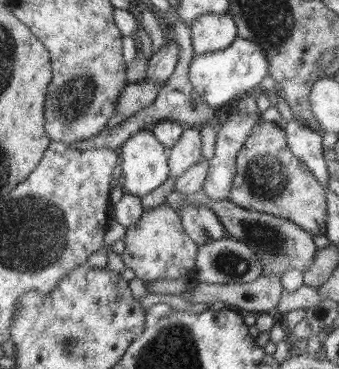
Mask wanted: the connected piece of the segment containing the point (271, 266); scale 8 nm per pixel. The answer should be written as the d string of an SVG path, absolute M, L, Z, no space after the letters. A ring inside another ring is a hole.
M202 190L194 194L180 194L177 191L170 192L166 197L166 204L173 209L181 207L186 203L192 203L197 207L207 206L218 216L222 226L230 237L238 239L255 250L259 256L259 261L263 266L262 277L266 275L278 275L279 279L287 271L296 268L304 272L314 260L314 255L318 248L314 245L313 235L301 226L298 226L290 219L280 218L272 214L246 210L228 199L216 200L210 198Z

